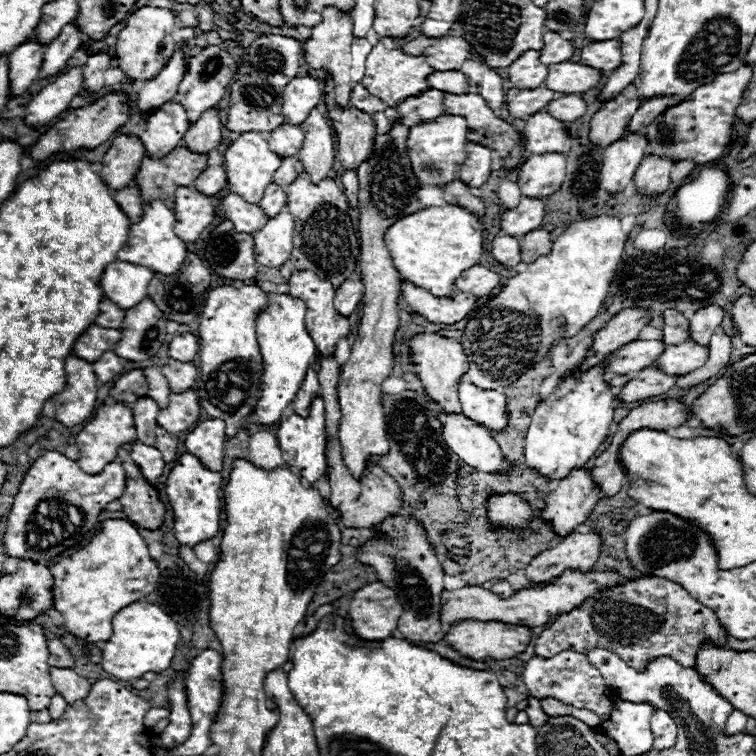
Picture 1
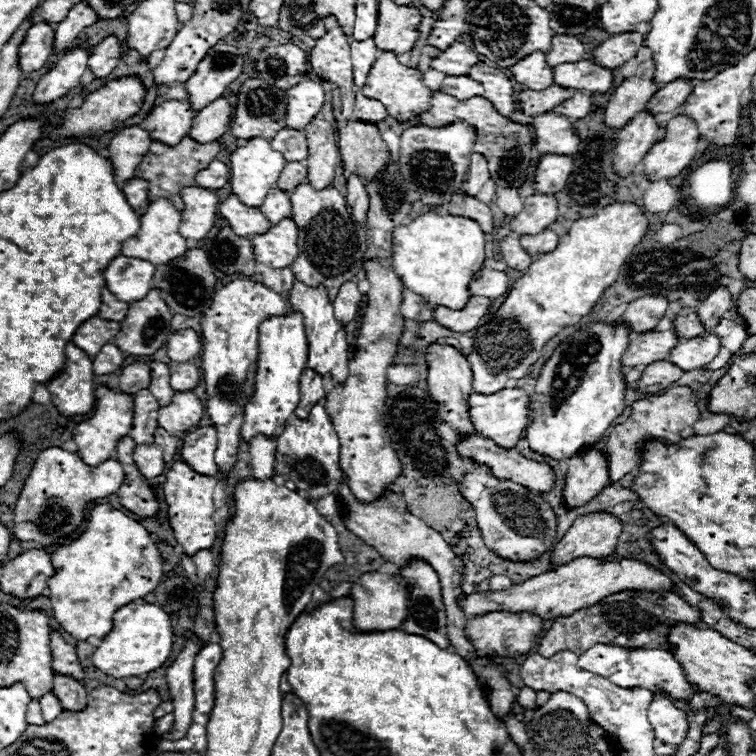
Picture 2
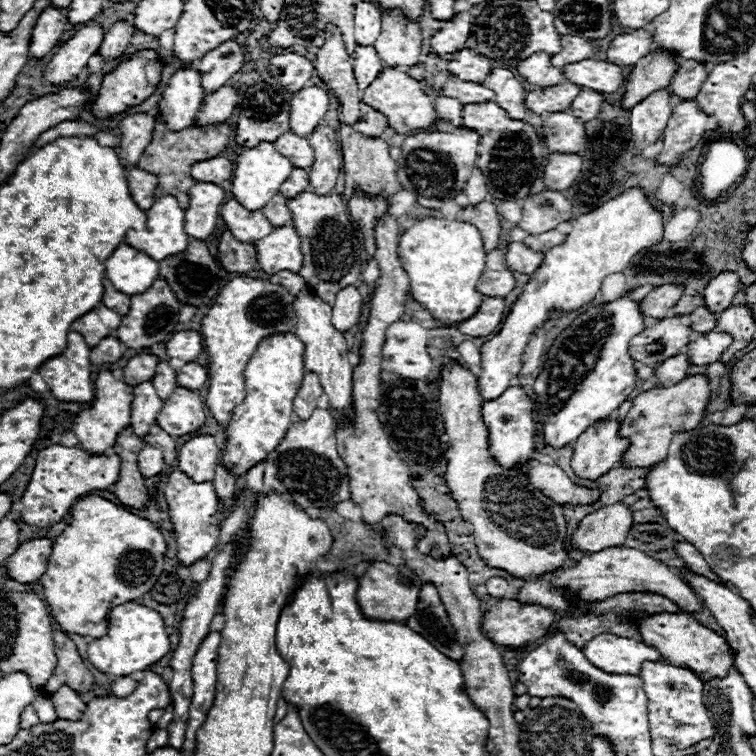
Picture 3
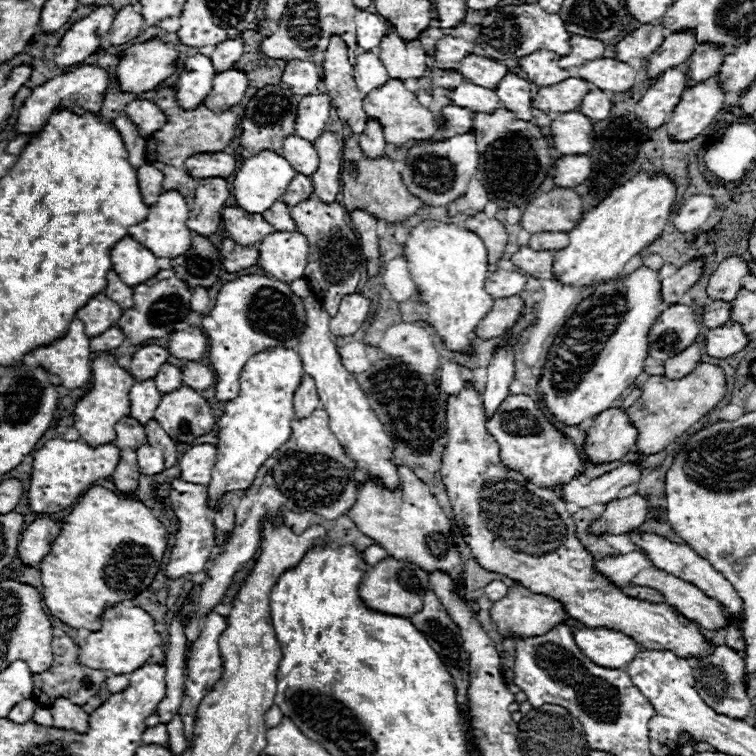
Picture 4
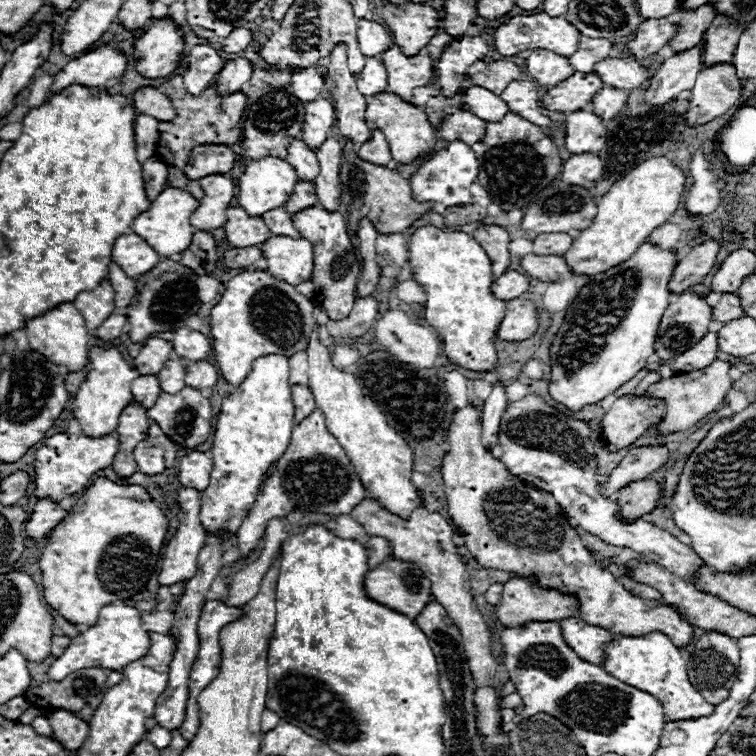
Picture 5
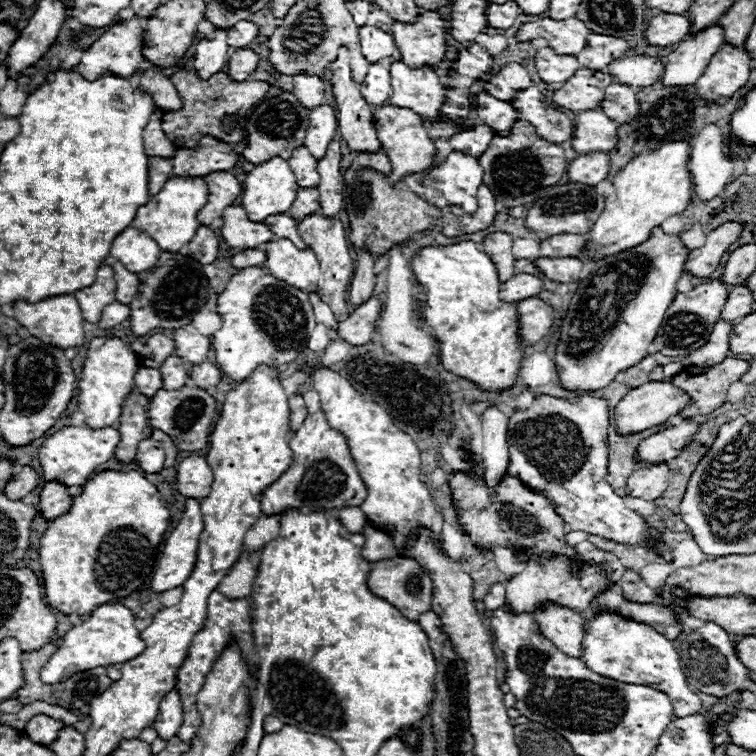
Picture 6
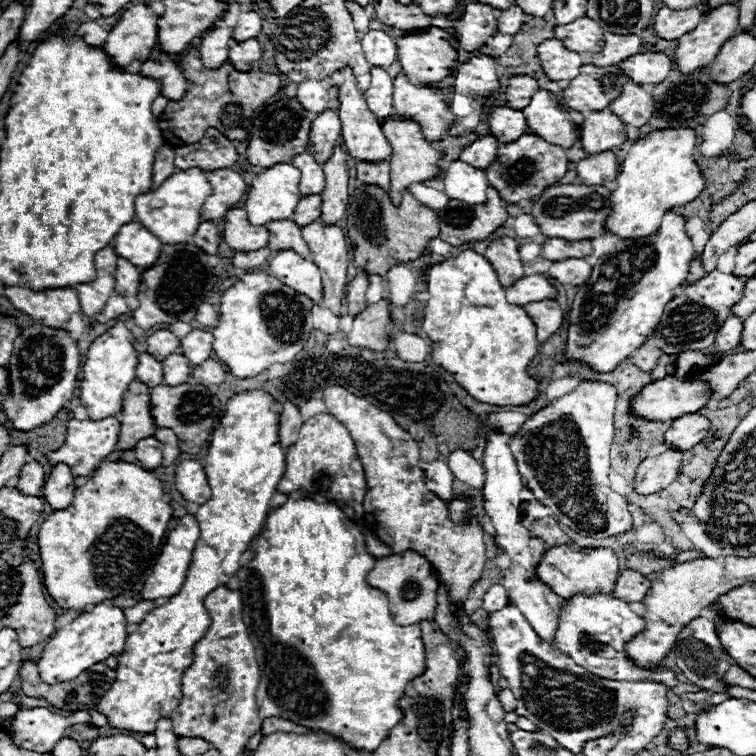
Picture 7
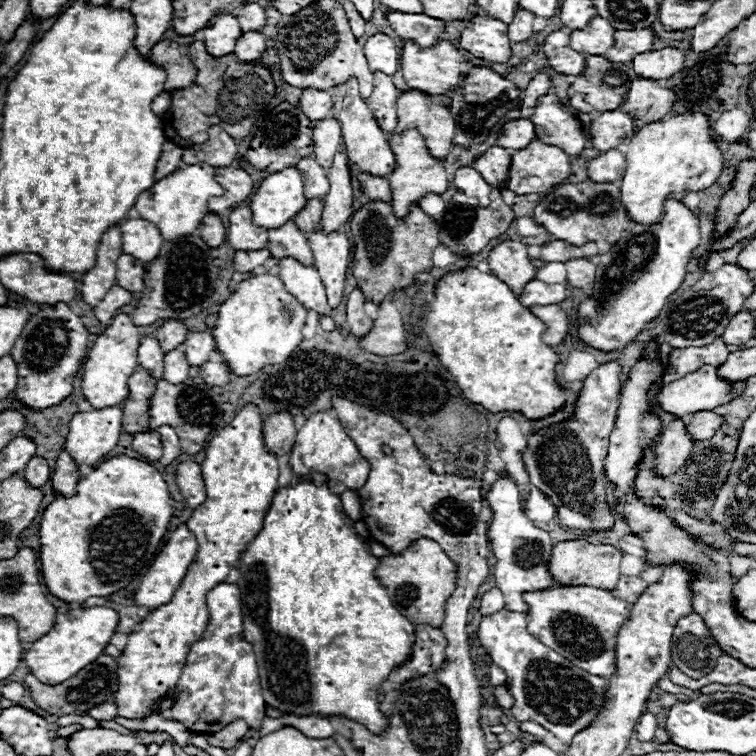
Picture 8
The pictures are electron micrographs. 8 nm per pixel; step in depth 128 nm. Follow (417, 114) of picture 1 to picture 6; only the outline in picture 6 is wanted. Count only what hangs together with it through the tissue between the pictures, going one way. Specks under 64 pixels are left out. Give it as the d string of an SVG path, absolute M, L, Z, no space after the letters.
M470 126L464 132L454 134L450 138L450 144L454 150L466 152L468 156L478 160L486 152L492 136L494 136L494 130L488 126Z

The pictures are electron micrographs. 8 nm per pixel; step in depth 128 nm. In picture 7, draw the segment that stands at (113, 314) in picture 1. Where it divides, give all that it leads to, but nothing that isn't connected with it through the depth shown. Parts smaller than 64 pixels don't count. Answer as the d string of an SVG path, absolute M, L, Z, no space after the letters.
M118 258L116 268L116 292L122 296L136 296L142 282L142 270L132 262Z

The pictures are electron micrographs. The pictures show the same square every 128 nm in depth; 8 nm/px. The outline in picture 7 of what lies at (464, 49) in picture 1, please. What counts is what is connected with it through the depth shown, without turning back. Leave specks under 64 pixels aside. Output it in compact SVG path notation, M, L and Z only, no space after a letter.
M512 76L504 92L504 98L510 108L526 108L532 94L538 90L538 82L530 76Z

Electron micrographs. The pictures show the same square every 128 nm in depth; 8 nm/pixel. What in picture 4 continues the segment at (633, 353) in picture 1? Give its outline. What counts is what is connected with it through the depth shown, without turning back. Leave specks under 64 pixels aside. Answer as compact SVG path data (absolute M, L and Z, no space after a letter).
M668 304L652 326L648 356L664 362L694 344L698 336L700 324L694 308L688 304Z

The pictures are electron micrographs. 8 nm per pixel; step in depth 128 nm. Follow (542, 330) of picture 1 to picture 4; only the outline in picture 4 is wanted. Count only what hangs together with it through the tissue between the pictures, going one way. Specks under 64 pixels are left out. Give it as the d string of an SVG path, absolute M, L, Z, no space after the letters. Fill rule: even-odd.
M636 172L632 180L612 190L598 206L584 212L580 224L568 234L568 248L556 250L556 278L562 284L592 286L618 276L626 262L662 234L676 200L676 190L678 186L666 174L650 178L646 172ZM502 344L492 356L488 366L488 382L482 392L486 418L492 418L500 404L508 398L508 386L514 380L514 352L510 346Z

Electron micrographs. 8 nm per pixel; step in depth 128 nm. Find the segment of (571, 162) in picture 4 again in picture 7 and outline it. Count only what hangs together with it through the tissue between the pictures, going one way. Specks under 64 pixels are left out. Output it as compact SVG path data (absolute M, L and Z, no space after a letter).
M612 150L586 156L576 164L578 178L588 186L600 186L604 182L614 182L620 172L620 164Z

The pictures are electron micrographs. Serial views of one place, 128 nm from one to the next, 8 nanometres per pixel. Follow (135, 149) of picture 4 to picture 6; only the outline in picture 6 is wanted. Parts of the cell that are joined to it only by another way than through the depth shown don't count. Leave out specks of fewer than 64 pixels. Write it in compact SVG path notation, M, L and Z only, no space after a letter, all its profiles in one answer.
M154 110L150 122L144 128L144 150L148 152L148 156L174 156L176 152L174 144L166 138L166 134L160 128L162 114L162 110Z

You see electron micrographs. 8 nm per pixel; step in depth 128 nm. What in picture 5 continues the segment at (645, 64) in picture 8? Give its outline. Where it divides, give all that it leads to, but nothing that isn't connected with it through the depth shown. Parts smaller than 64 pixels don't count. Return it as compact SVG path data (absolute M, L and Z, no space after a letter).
M608 58L596 64L596 74L606 86L620 90L634 90L648 80L648 70L632 58Z

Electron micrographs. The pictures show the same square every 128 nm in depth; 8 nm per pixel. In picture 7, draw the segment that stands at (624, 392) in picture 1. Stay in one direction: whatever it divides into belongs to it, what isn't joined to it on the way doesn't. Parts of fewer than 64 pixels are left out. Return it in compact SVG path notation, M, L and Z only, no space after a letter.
M730 316L724 322L724 328L720 328L720 332L716 334L716 344L714 344L714 352L710 356L718 356L722 358L724 352L736 348L742 340L742 330L744 330L744 322L738 316Z

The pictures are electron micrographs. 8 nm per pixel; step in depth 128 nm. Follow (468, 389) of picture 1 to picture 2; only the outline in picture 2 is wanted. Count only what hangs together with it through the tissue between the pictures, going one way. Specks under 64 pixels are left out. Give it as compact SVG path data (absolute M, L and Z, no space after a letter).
M504 388L492 396L470 394L470 416L472 416L476 432L482 438L496 442L496 446L500 446L504 450L512 450L512 448L516 448L518 440L524 436L524 432L530 424L530 398L520 388Z

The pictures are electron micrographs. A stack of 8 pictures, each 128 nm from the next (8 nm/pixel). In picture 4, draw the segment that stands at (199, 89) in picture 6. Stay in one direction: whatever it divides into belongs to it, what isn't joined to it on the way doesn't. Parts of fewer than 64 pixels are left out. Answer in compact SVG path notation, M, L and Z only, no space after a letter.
M176 86L160 88L154 100L156 100L156 104L160 104L160 108L164 108L164 114L168 116L168 122L164 124L164 130L172 130L172 132L164 132L164 134L154 132L148 138L148 142L146 142L146 162L154 164L158 170L162 170L164 190L178 190L188 202L192 202L196 180L192 176L188 176L186 170L182 168L186 158L196 154L196 152L224 150L232 142L232 138L236 136L238 116L232 112L232 108L228 108L226 112L212 112L204 104L200 104L194 110L184 110L176 102Z

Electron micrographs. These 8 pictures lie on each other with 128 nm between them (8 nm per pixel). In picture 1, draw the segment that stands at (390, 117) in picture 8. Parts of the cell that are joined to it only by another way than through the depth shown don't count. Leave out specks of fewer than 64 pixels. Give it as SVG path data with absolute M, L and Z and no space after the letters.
M364 38L364 40L352 40L352 70L350 70L350 76L352 76L352 82L354 84L360 84L364 80L364 62L366 62L366 56L368 52L372 50L372 44Z

